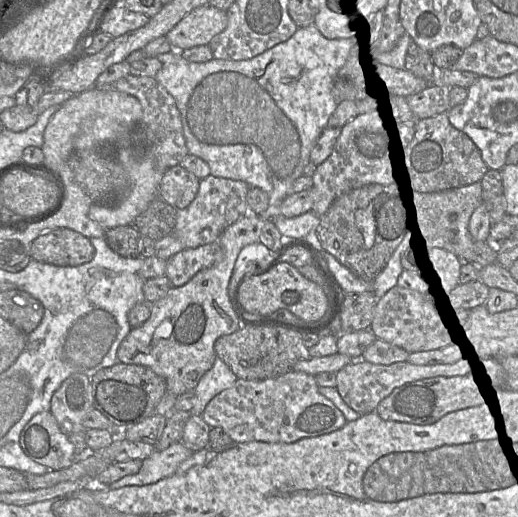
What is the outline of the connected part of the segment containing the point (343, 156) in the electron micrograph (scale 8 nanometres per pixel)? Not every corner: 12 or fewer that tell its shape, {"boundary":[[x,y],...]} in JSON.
{"boundary":[[386,114],[356,116],[312,172],[312,212],[366,185],[402,189]]}

